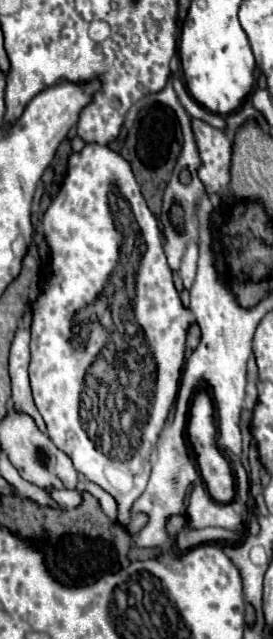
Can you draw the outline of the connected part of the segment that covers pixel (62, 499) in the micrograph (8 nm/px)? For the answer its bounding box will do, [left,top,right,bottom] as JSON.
[48,489,82,509]

